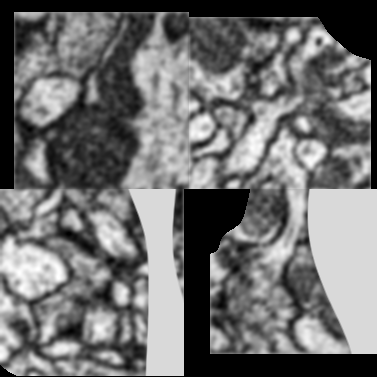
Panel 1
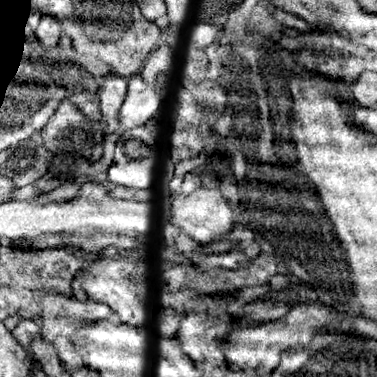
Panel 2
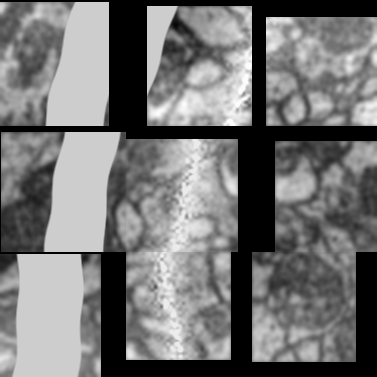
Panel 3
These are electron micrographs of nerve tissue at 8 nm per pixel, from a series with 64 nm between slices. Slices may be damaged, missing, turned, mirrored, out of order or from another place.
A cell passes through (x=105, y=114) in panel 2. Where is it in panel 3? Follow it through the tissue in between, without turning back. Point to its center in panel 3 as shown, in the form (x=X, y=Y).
(x=322, y=106)

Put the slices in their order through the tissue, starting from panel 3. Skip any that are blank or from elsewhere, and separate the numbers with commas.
3, 1, 2

